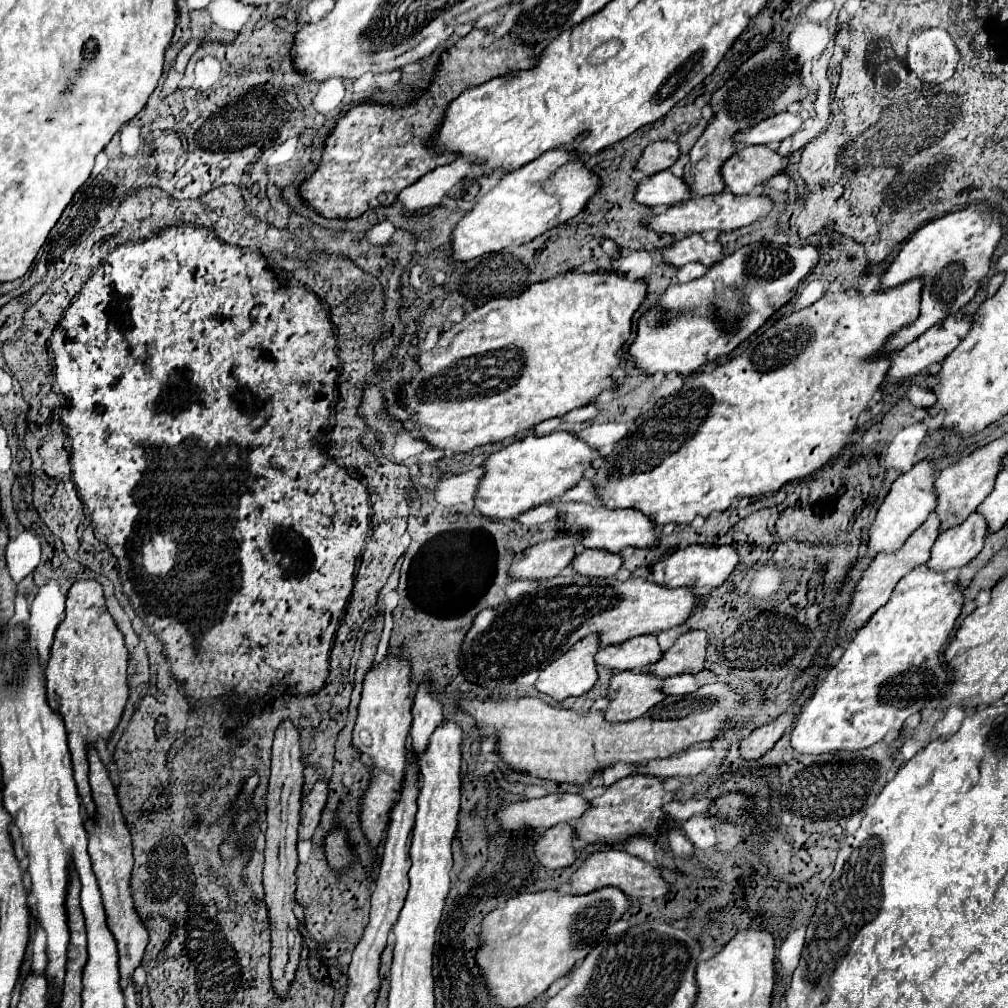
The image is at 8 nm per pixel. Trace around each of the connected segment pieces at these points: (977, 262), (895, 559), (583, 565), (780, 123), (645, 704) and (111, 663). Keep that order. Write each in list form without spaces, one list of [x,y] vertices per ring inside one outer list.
[[[965,207],[959,211],[951,211],[939,219],[929,221],[921,229],[917,229],[909,241],[903,245],[889,271],[883,275],[881,289],[889,289],[893,285],[905,283],[905,279],[923,277],[923,293],[921,293],[921,315],[909,327],[897,331],[885,351],[895,353],[903,345],[911,343],[915,337],[925,333],[935,323],[941,323],[945,317],[959,311],[959,307],[967,305],[975,291],[979,289],[981,279],[989,275],[991,257],[1003,237],[1003,217],[993,213],[993,209],[975,209]]]
[[[933,511],[933,513],[927,517],[927,521],[923,521],[923,523],[907,537],[907,541],[905,541],[897,551],[893,551],[893,553],[879,553],[879,555],[873,559],[873,563],[869,565],[869,569],[865,571],[863,579],[859,581],[859,585],[857,585],[857,589],[855,589],[855,597],[853,597],[853,601],[851,601],[851,607],[849,607],[845,619],[843,619],[841,637],[839,637],[837,643],[847,641],[847,637],[849,637],[851,631],[863,627],[863,625],[867,623],[867,619],[879,609],[879,605],[885,605],[885,603],[889,601],[889,597],[891,597],[895,585],[899,583],[899,579],[901,579],[905,573],[909,573],[913,567],[923,565],[923,563],[929,561],[929,557],[931,557],[931,547],[933,547],[935,539],[939,537],[939,533],[941,533],[941,523],[939,523],[939,517],[937,517],[935,511]]]
[[[583,549],[571,565],[585,577],[609,579],[615,577],[615,573],[621,569],[623,557],[619,553],[611,553],[605,549]]]
[[[779,113],[771,119],[765,119],[763,123],[757,123],[755,127],[747,129],[745,133],[737,135],[739,145],[769,145],[769,143],[781,143],[783,139],[795,135],[803,129],[803,119],[799,113]]]
[[[619,671],[611,677],[611,687],[609,687],[609,707],[605,709],[605,719],[607,721],[631,721],[641,715],[645,715],[653,705],[661,703],[665,699],[665,693],[661,691],[663,679],[647,673],[647,671]]]
[[[95,579],[75,581],[67,593],[65,619],[55,631],[55,641],[49,653],[49,663],[45,669],[47,679],[47,701],[63,715],[69,751],[73,757],[75,783],[79,795],[93,815],[93,799],[87,781],[87,753],[85,745],[95,743],[97,735],[109,739],[119,717],[125,709],[129,687],[127,687],[127,647],[123,635],[107,611],[103,589]]]

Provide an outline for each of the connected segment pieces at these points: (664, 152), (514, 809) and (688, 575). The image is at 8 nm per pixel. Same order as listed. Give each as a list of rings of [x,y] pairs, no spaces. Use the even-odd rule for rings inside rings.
[[[657,141],[657,143],[651,143],[643,151],[637,169],[641,169],[645,175],[655,175],[659,171],[671,169],[671,165],[675,165],[677,159],[679,159],[679,145],[677,143]]]
[[[579,793],[545,795],[541,799],[507,803],[497,811],[497,821],[505,829],[519,827],[553,827],[563,821],[579,819],[587,809],[591,809],[589,799]]]
[[[689,545],[685,549],[677,549],[671,557],[667,557],[661,563],[653,565],[653,579],[657,585],[663,587],[707,587],[715,589],[723,585],[739,565],[739,553],[737,547],[733,545],[713,545],[713,547],[703,547],[703,545]]]

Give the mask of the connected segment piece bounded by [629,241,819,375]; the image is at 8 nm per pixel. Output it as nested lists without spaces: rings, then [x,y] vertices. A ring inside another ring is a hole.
[[[759,241],[741,247],[739,251],[727,255],[717,267],[711,267],[703,277],[671,285],[655,307],[645,311],[637,325],[637,339],[629,347],[631,357],[637,367],[645,373],[683,373],[689,375],[697,371],[705,361],[715,361],[721,355],[731,353],[743,339],[755,333],[779,307],[783,307],[799,287],[801,279],[819,263],[819,247],[801,245],[793,247],[777,241]]]

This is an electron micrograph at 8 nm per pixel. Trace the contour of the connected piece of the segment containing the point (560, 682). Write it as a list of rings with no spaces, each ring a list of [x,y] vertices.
[[[599,635],[579,639],[565,655],[547,665],[535,683],[541,693],[563,701],[569,695],[583,695],[597,683],[595,655],[601,649]]]

